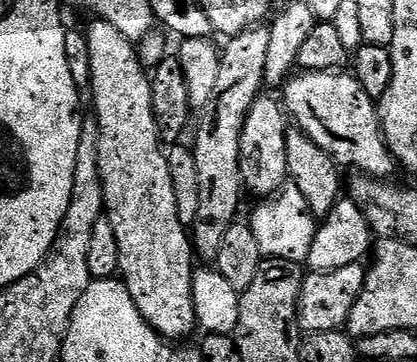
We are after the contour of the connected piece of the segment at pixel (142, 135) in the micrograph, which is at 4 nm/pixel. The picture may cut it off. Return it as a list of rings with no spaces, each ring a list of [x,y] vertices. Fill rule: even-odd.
[[[95,19],[91,28],[86,28],[89,45],[89,69],[91,70],[91,103],[95,106],[93,118],[99,126],[99,176],[103,186],[103,205],[113,233],[117,233],[119,275],[129,289],[133,305],[145,317],[158,335],[168,341],[183,341],[191,330],[196,330],[191,282],[193,248],[188,228],[177,213],[177,199],[173,197],[173,177],[169,173],[167,151],[160,142],[157,123],[150,105],[151,80],[139,59],[139,52],[132,40],[125,38],[109,21]]]

